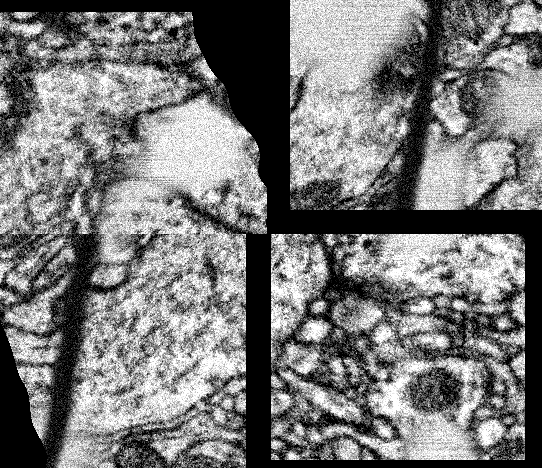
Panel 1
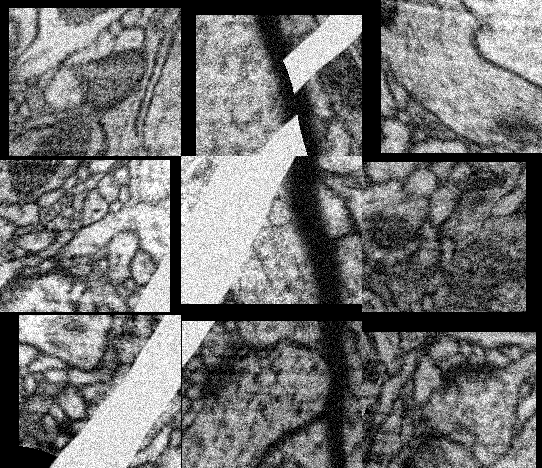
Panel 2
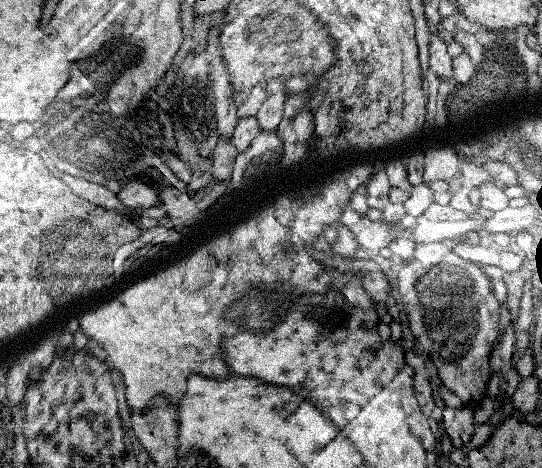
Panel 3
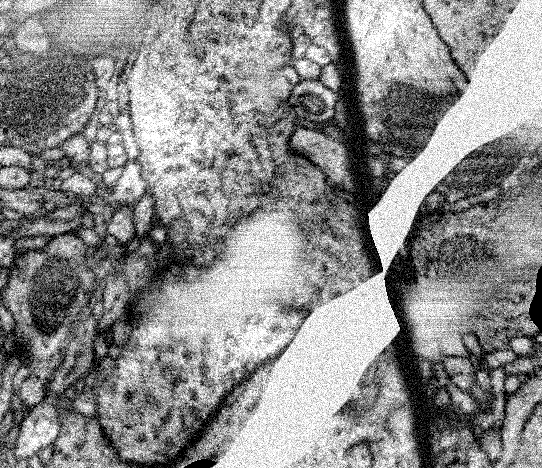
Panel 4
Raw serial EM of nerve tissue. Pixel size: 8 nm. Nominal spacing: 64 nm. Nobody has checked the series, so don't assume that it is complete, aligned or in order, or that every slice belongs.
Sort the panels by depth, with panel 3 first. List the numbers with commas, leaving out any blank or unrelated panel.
3, 4, 1, 2

